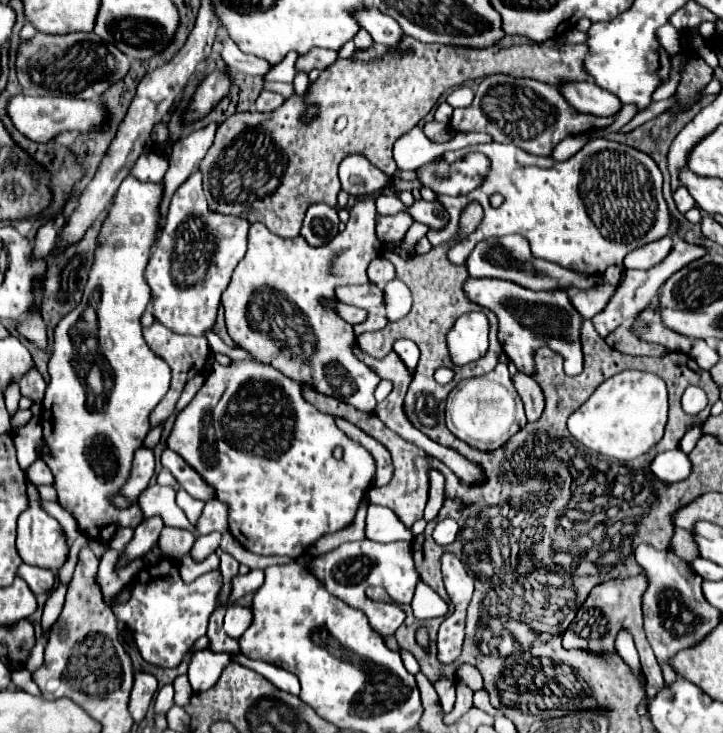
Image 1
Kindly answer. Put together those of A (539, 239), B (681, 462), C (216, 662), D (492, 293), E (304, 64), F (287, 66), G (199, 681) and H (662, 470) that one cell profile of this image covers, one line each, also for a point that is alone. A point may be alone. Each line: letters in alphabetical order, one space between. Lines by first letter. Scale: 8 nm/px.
A
B H
C G
D
E
F

